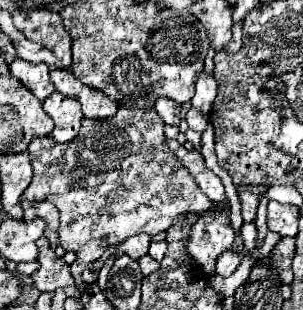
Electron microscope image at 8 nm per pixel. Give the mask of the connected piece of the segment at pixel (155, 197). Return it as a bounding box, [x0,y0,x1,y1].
[22,108,213,292]

